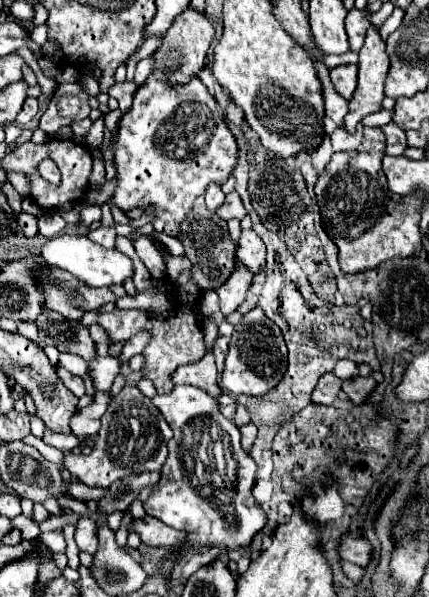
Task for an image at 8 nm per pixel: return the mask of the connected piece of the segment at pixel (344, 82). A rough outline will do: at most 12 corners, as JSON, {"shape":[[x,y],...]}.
{"shape":[[356,66],[330,70],[330,80],[340,96],[352,98],[356,90]]}

